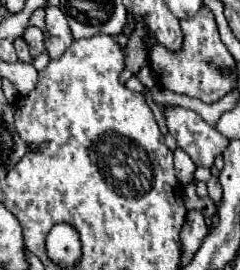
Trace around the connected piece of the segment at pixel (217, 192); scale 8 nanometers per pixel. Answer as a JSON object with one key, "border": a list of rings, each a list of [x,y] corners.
{"border":[[[211,176],[209,180],[207,180],[207,190],[209,190],[209,198],[215,202],[215,206],[219,208],[219,204],[221,204],[221,198],[223,198],[223,192],[221,192],[221,184],[219,184],[219,180],[215,178],[215,176]]]}

